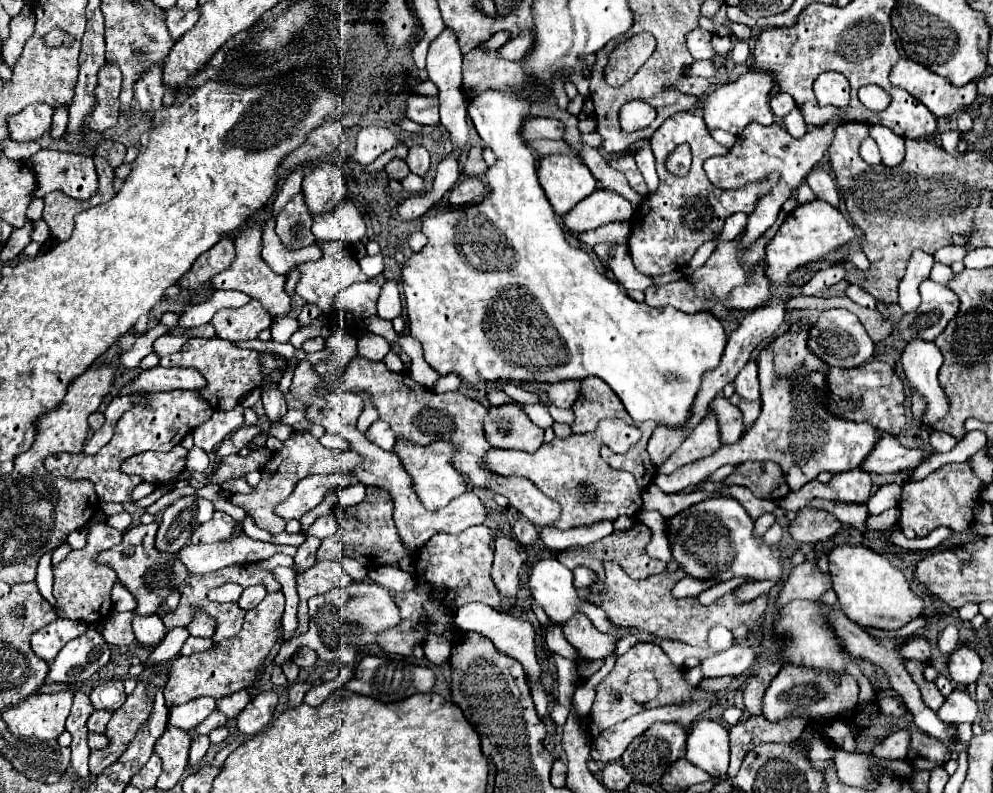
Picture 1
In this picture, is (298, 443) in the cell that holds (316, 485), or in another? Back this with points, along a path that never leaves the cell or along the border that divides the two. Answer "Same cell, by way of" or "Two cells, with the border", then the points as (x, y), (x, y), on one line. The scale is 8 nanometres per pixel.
Two cells, with the border (282, 504), (295, 491), (295, 486), (307, 476), (312, 476), (313, 474), (329, 475), (336, 472), (354, 475)

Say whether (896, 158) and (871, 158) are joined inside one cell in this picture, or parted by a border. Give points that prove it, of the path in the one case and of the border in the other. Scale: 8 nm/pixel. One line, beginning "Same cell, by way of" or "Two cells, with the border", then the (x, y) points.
Two cells, with the border (868, 137), (873, 138), (873, 140), (875, 140), (875, 142), (877, 143), (877, 146), (880, 150), (881, 163)

